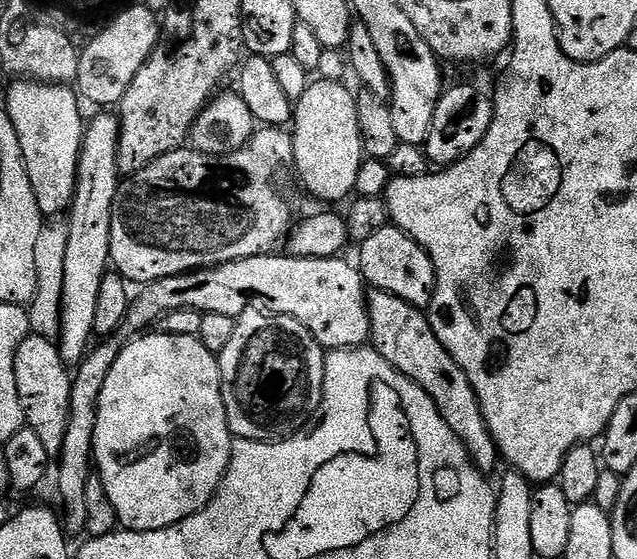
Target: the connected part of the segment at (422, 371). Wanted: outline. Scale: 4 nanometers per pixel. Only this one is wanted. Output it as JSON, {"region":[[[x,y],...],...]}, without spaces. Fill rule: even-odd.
{"region":[[[375,288],[368,290],[367,308],[371,348],[387,359],[392,369],[399,370],[407,379],[427,391],[439,415],[443,415],[443,423],[447,423],[447,427],[451,427],[451,431],[455,431],[458,439],[465,444],[474,467],[480,473],[492,474],[492,469],[499,465],[497,444],[495,439],[491,439],[491,431],[483,419],[483,411],[471,387],[471,379],[463,375],[459,363],[455,363],[455,359],[447,355],[447,347],[439,343],[426,310],[411,307],[411,303],[403,303],[403,299]]]}

